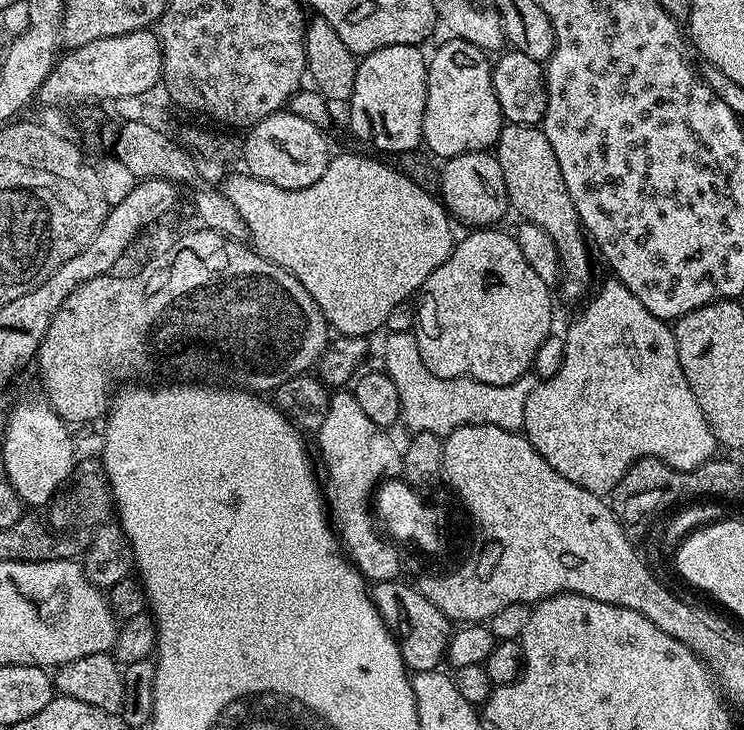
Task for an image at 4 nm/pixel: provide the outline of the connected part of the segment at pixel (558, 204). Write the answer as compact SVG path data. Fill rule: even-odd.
M505 123L500 129L494 155L498 166L502 166L502 178L506 178L506 194L511 211L524 216L520 218L527 223L542 226L542 230L554 238L554 246L558 246L559 291L564 291L568 300L579 301L587 297L593 287L592 260L588 257L590 244L578 218L578 210L574 210L574 202L570 202L570 190L566 190L566 182L562 182L562 170L558 170L554 146L550 146L550 138L546 138L543 127Z

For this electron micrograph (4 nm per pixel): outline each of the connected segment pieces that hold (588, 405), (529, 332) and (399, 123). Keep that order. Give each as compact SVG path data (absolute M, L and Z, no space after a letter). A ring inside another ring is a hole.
M608 278L583 301L584 309L563 333L564 361L554 378L540 380L526 398L526 418L522 429L528 441L574 486L607 497L634 462L647 456L666 462L680 472L689 472L717 455L718 445L686 374L678 362L675 331L658 319L621 280Z
M496 226L487 228L476 228L469 236L464 236L455 241L452 253L446 258L446 262L442 262L442 266L438 266L438 270L434 270L434 274L430 274L430 278L426 278L423 288L418 293L418 303L416 307L416 322L414 331L416 341L418 342L418 354L422 354L422 362L426 366L426 370L430 370L430 374L434 374L438 378L458 378L459 376L470 376L478 382L486 382L490 386L506 386L510 382L514 382L518 378L529 375L532 363L534 362L534 354L538 354L538 346L542 346L542 342L546 342L548 336L553 335L552 328L552 296L550 293L550 285L542 282L542 278L538 278L538 274L534 274L534 269L526 263L526 257L522 255L522 250L518 250L518 242L515 235L499 232L501 229Z
M414 44L374 50L356 65L354 90L347 105L352 132L380 152L395 154L421 147L424 111L428 93L428 60Z

